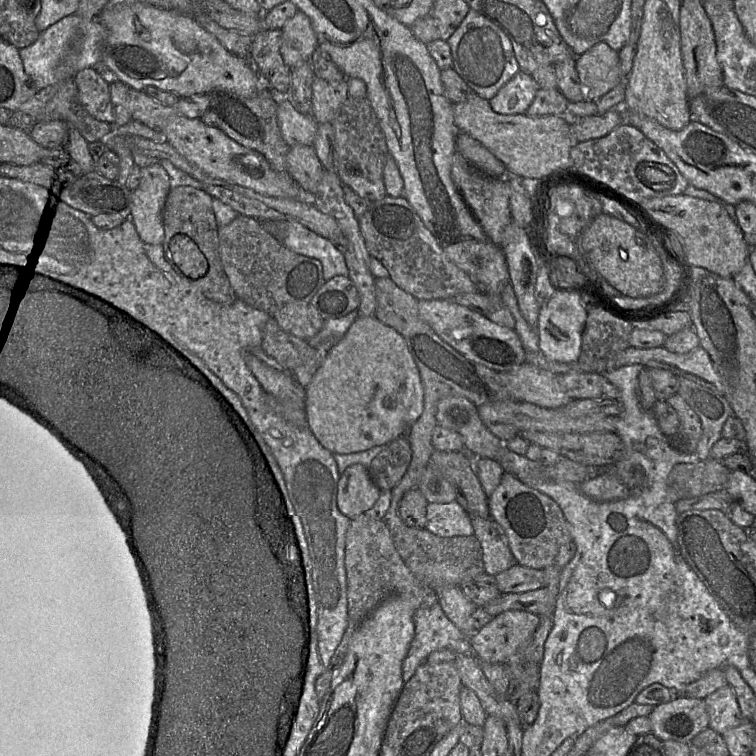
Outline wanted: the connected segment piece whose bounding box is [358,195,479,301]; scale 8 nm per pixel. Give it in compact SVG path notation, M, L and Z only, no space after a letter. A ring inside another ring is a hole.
M386 195L370 203L368 210L358 218L358 224L370 256L383 264L398 287L418 301L451 299L461 293L479 291L478 283L448 259L405 197Z

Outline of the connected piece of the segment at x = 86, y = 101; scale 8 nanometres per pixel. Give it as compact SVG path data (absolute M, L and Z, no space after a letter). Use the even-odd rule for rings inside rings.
M93 67L85 68L72 77L78 89L78 101L94 118L112 124L114 109L111 101L111 80Z

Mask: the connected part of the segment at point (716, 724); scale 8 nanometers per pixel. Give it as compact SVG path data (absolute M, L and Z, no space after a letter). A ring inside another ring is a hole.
M729 684L709 694L704 701L709 715L709 727L718 734L722 735L744 721L736 695Z

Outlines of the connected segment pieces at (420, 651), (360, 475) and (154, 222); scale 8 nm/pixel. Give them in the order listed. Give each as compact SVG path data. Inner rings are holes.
M438 601L417 609L414 625L414 638L402 664L404 683L434 651L448 649L457 654L472 654L470 640L447 618Z
M353 464L340 475L338 509L344 516L354 519L371 509L380 493L381 490L372 481L368 468L362 464Z
M160 163L142 168L140 184L132 192L130 218L147 244L164 241L163 210L170 190L170 177Z

